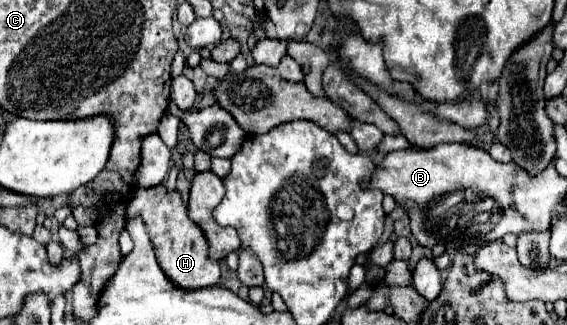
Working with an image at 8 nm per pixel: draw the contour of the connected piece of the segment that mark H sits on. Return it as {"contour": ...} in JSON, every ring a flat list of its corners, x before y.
{"contour":[[164,186,154,188,138,188,128,206,126,206,126,220,140,216,150,232,150,240,156,248,158,262,164,274,182,290,200,290,206,286,220,284,220,266,216,260,208,258,208,240,204,238,202,230,188,218,186,204,182,202,180,194,166,192]]}

